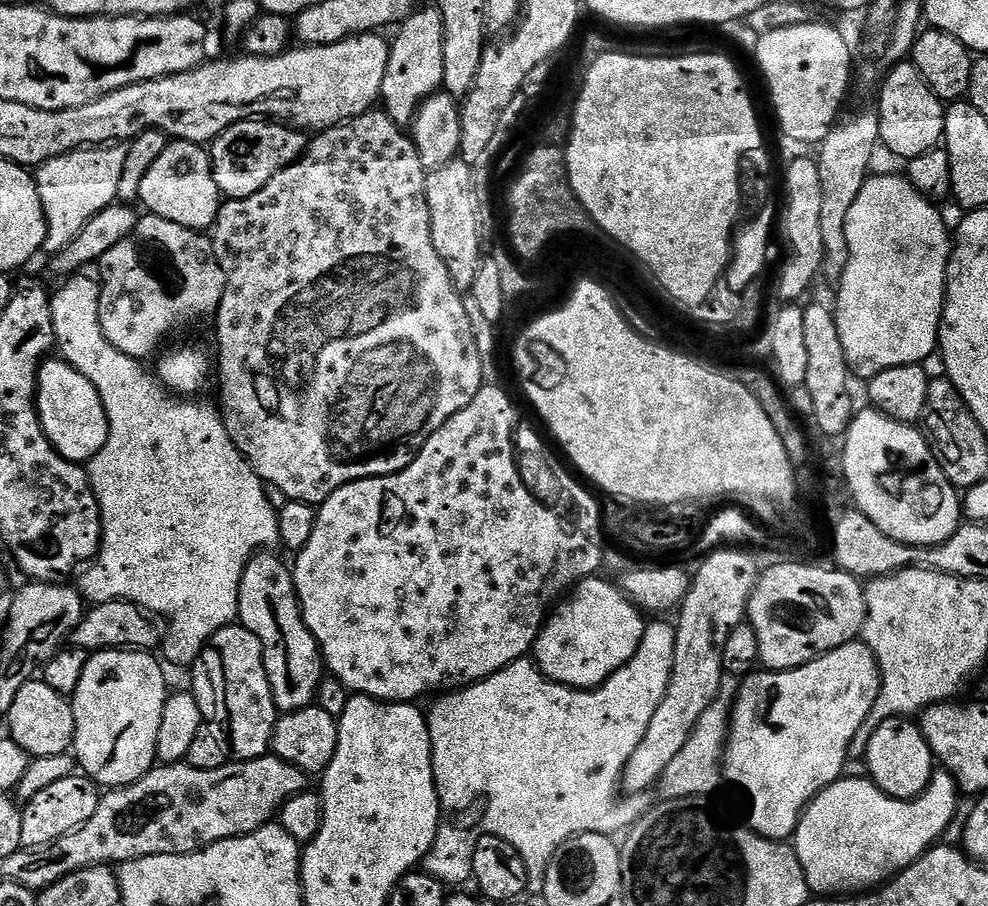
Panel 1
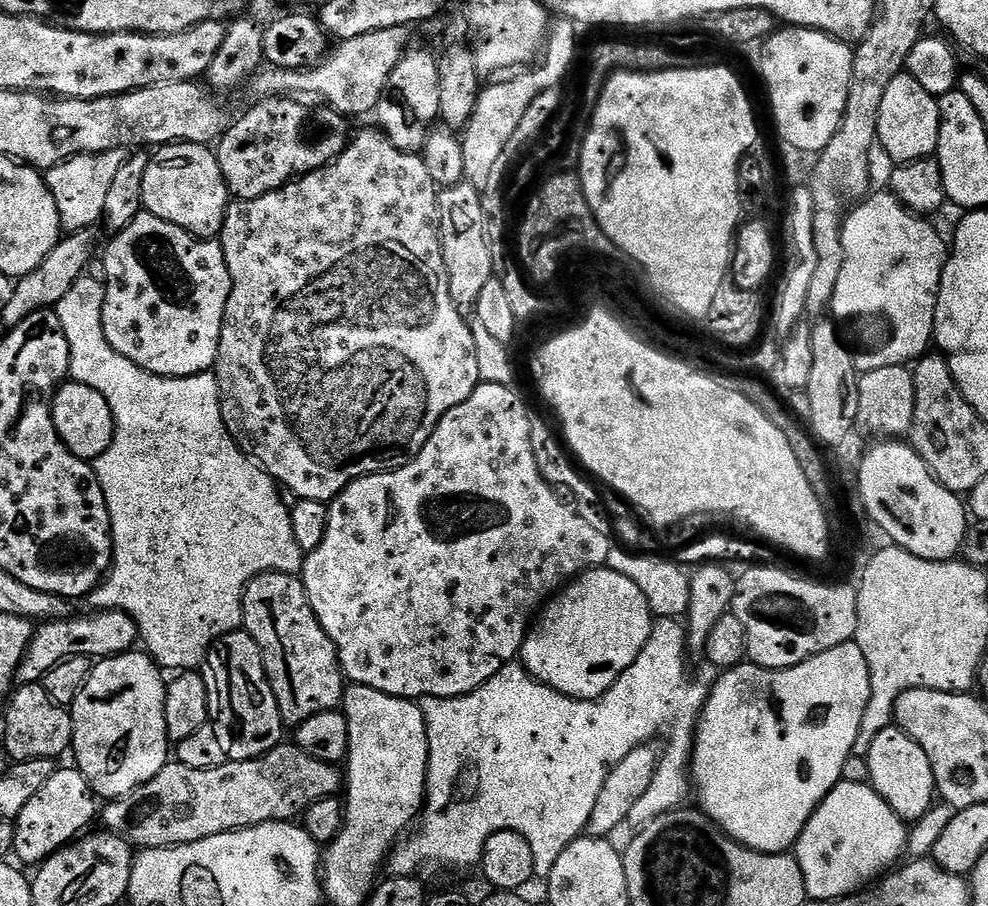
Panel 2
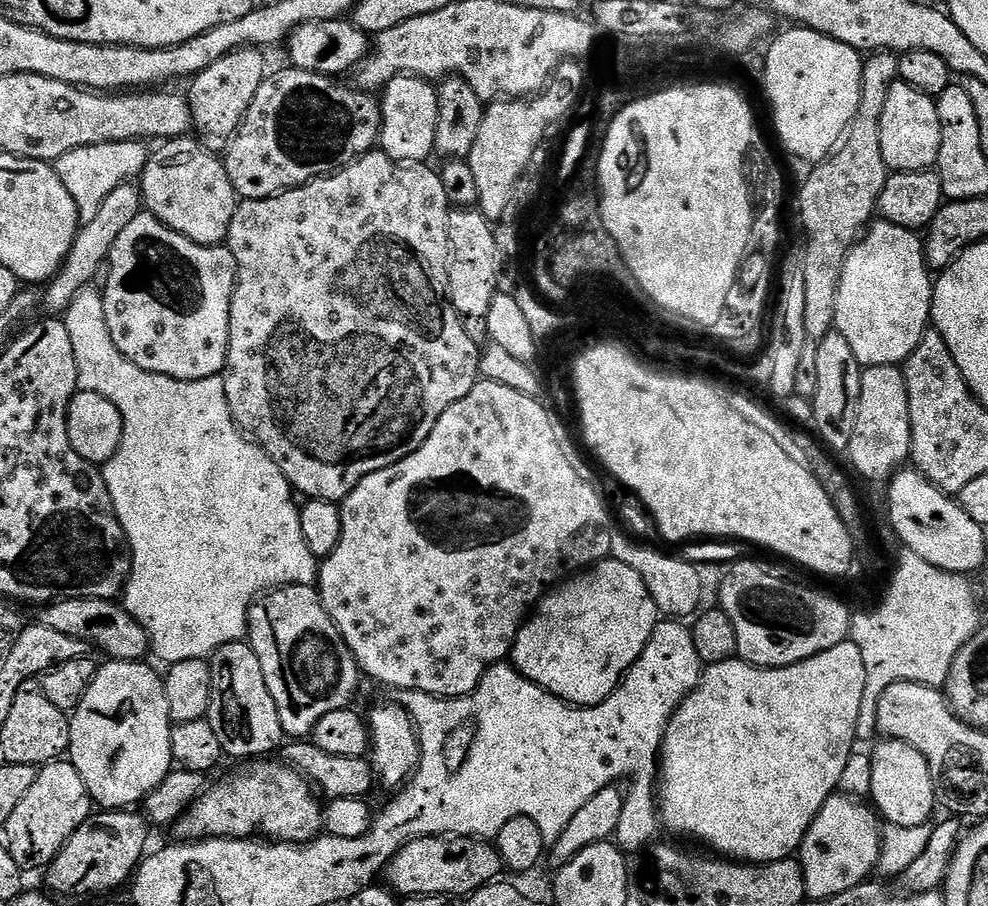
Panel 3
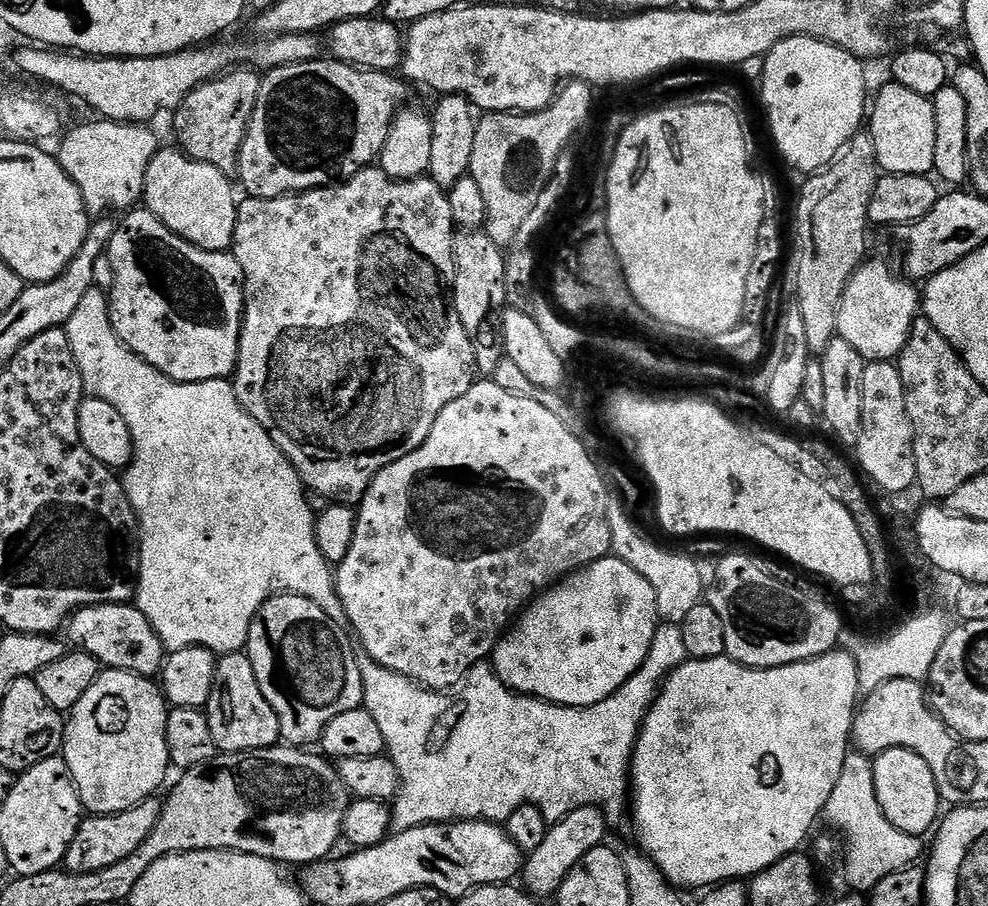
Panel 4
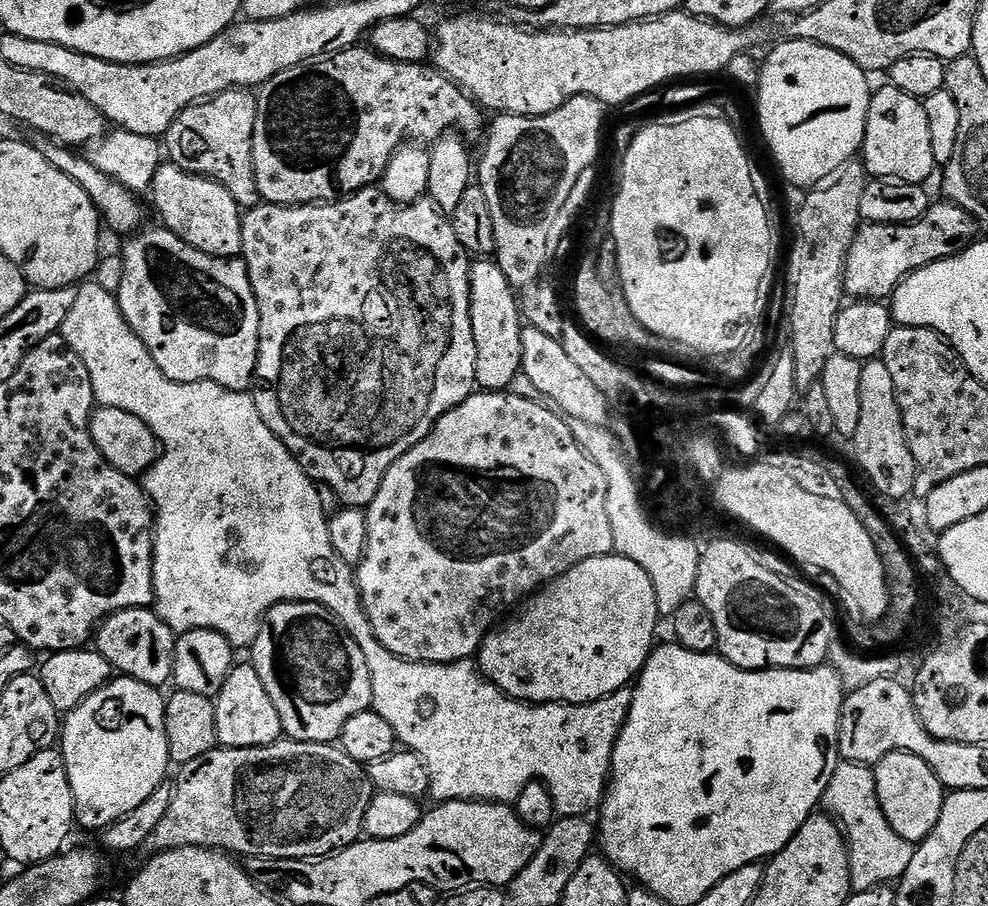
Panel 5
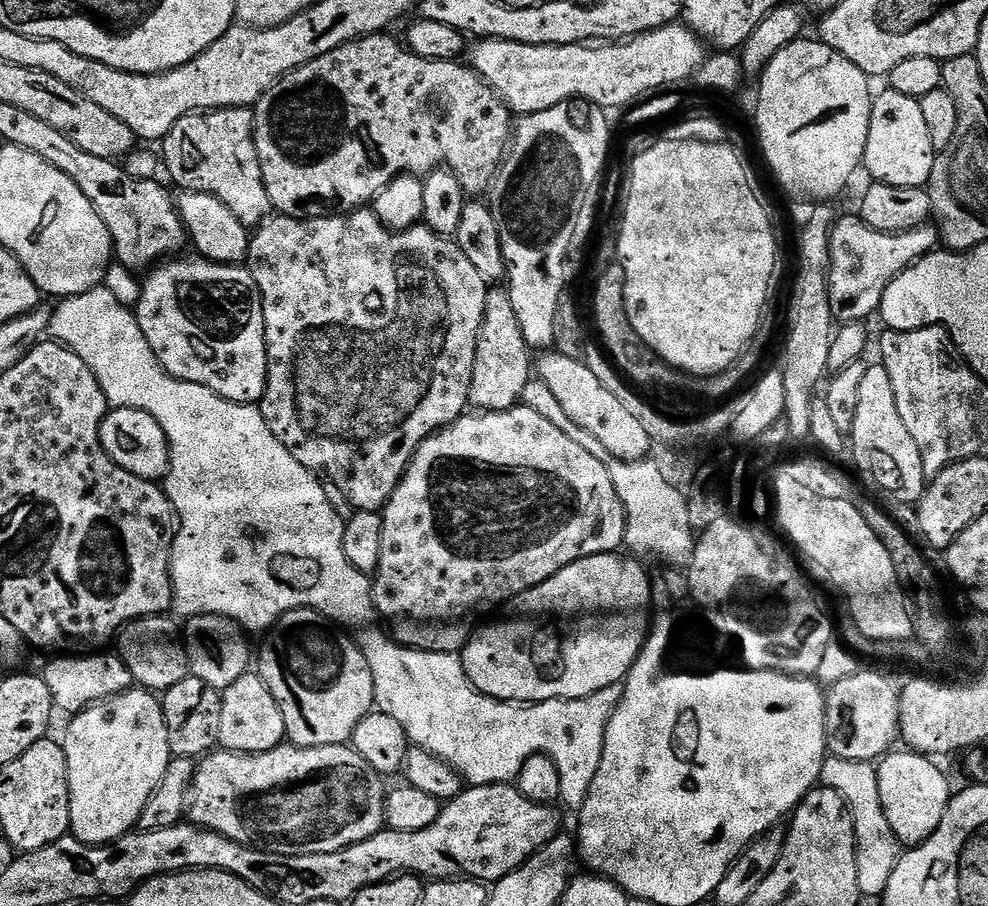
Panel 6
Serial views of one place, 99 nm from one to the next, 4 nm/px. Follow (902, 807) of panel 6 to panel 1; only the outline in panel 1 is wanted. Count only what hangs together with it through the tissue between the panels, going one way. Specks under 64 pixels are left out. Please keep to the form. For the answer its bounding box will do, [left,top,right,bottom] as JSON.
[868,716,934,800]

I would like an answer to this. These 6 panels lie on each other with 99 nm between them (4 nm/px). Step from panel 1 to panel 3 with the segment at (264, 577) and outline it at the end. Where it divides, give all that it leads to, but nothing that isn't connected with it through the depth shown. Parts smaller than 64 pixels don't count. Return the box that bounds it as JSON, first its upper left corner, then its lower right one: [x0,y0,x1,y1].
[246,584,362,737]

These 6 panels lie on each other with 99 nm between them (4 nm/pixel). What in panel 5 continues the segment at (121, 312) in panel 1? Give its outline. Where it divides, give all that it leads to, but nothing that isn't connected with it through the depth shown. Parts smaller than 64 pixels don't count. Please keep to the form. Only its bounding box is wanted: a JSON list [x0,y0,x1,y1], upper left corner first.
[118,226,260,392]

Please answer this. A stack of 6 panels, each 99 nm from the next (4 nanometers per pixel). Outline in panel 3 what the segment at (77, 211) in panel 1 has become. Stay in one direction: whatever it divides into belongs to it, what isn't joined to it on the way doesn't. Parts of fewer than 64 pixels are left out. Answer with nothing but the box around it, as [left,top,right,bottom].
[54,140,150,222]

